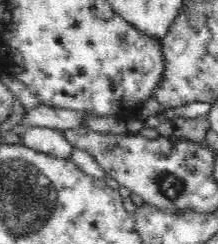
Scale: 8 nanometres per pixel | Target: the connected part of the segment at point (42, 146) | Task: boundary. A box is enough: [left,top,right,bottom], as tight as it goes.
[21,127,73,160]

